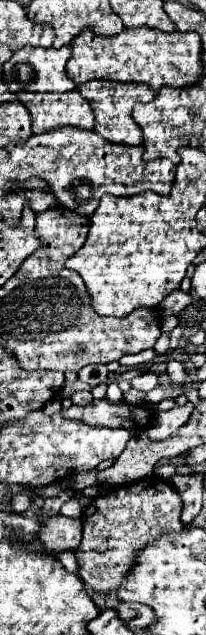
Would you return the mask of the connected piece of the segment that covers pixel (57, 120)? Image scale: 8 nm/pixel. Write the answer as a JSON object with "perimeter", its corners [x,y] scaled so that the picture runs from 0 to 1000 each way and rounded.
{"perimeter":[[[87,146],[155,184],[155,209],[194,213],[282,200],[379,200],[447,206],[456,178],[437,162],[379,146]]]}

